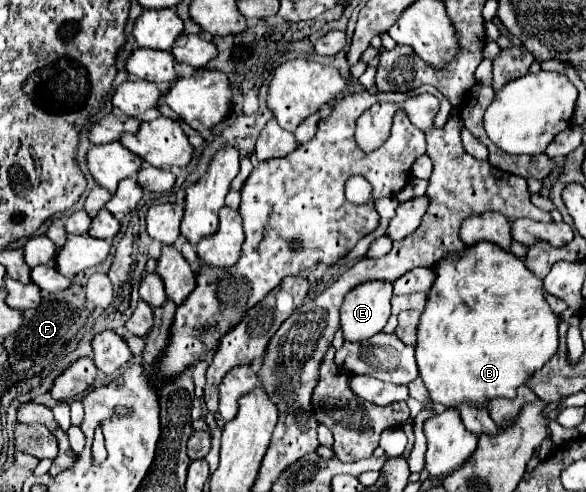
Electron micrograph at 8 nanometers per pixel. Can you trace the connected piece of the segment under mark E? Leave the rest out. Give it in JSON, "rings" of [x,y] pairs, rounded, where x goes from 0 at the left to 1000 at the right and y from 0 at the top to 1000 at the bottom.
{"rings":[[[621,573],[590,598],[580,622],[580,667],[590,695],[618,695],[645,679],[666,646],[666,573]]]}

